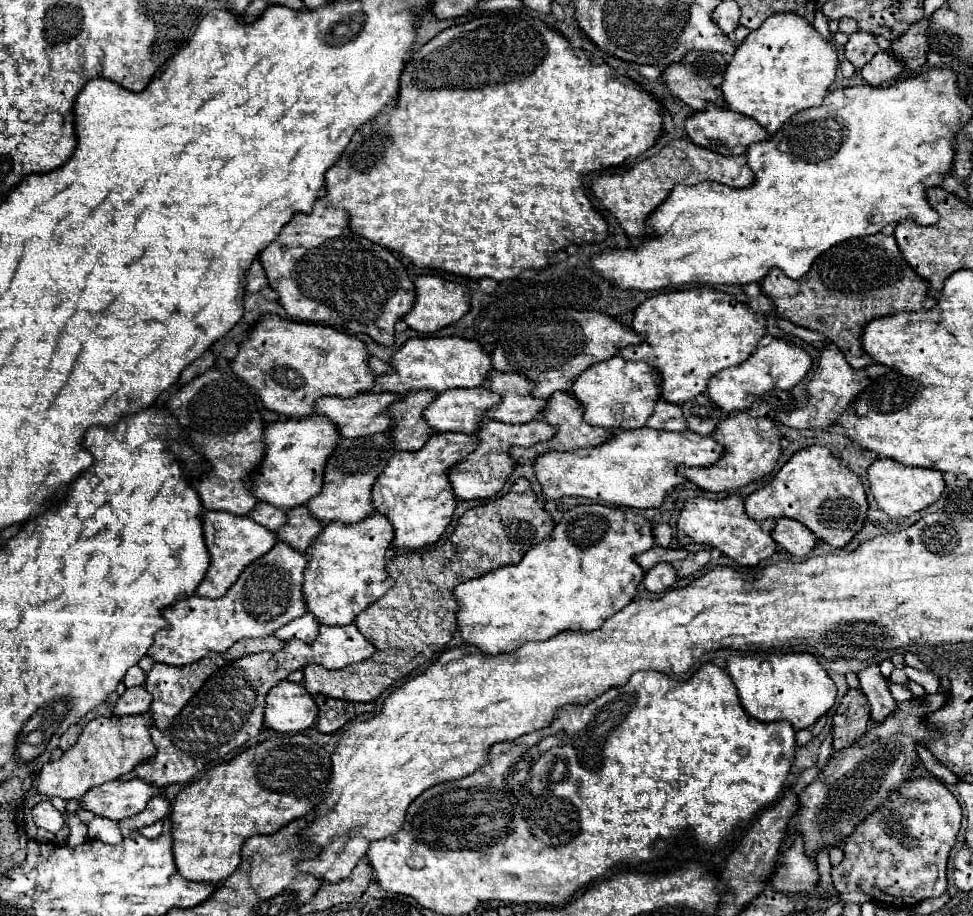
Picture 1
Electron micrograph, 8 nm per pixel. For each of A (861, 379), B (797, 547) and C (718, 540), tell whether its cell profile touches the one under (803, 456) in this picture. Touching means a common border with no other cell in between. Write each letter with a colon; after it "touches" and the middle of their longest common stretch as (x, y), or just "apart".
A: apart
B: touches (800, 523)
C: touches (751, 517)

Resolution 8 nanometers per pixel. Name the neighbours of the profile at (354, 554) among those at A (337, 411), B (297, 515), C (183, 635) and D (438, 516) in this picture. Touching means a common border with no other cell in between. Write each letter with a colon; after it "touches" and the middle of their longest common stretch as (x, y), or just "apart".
A: apart
B: touches (313, 539)
C: touches (302, 582)
D: touches (389, 524)

